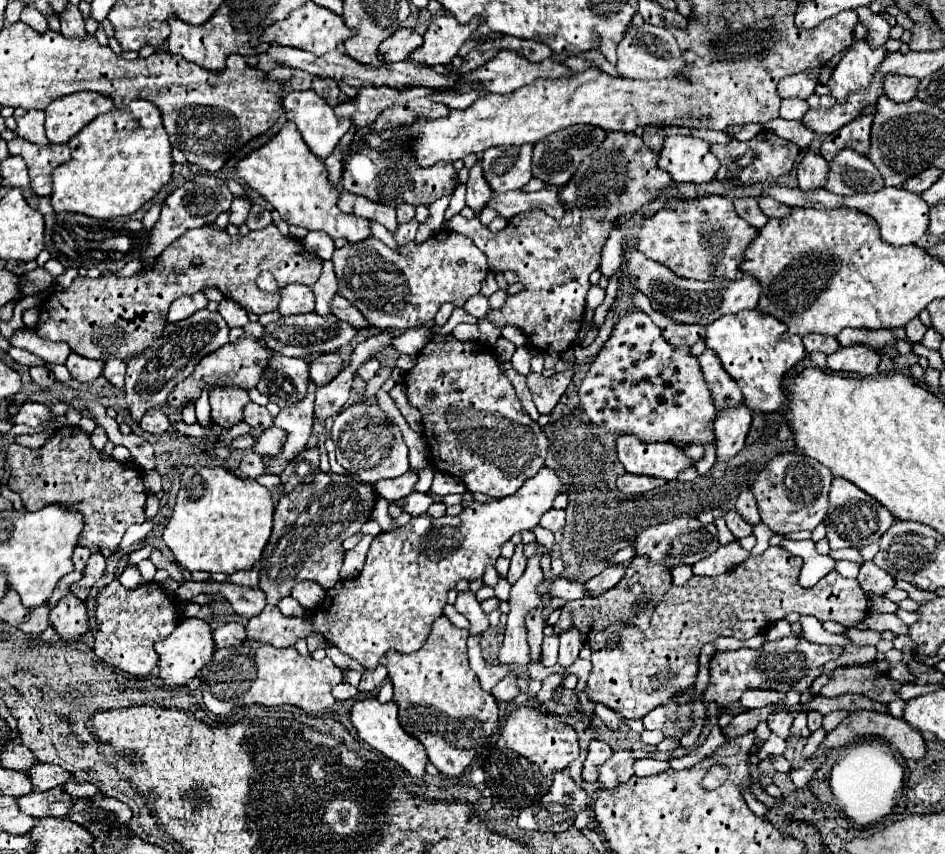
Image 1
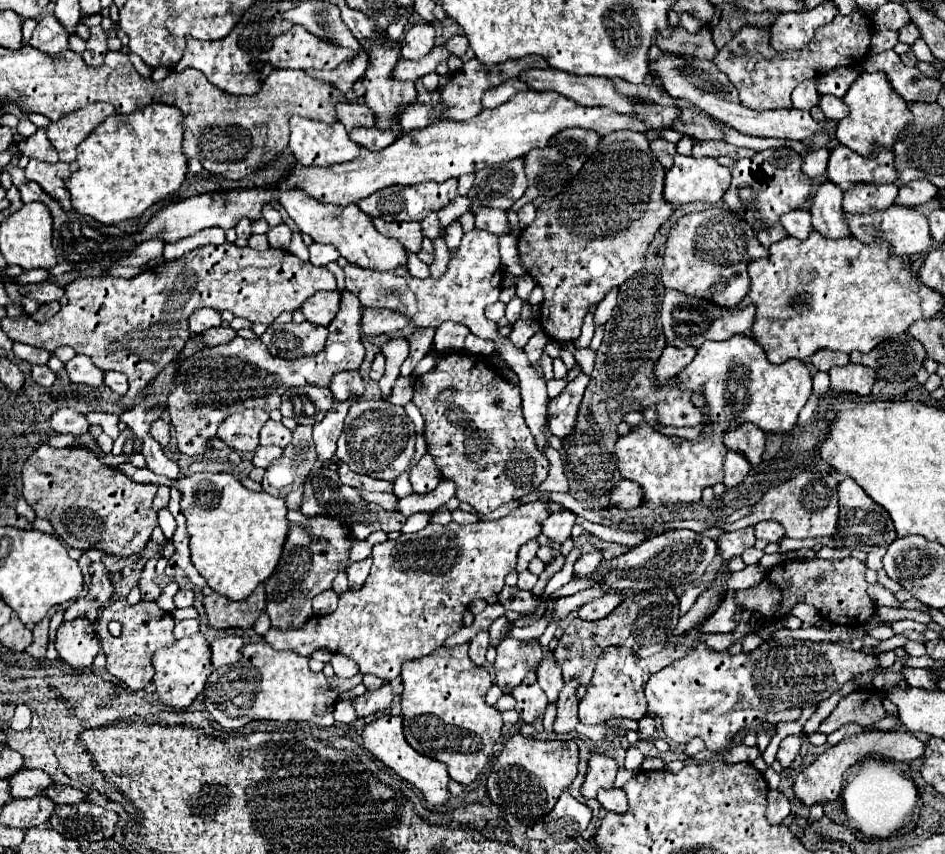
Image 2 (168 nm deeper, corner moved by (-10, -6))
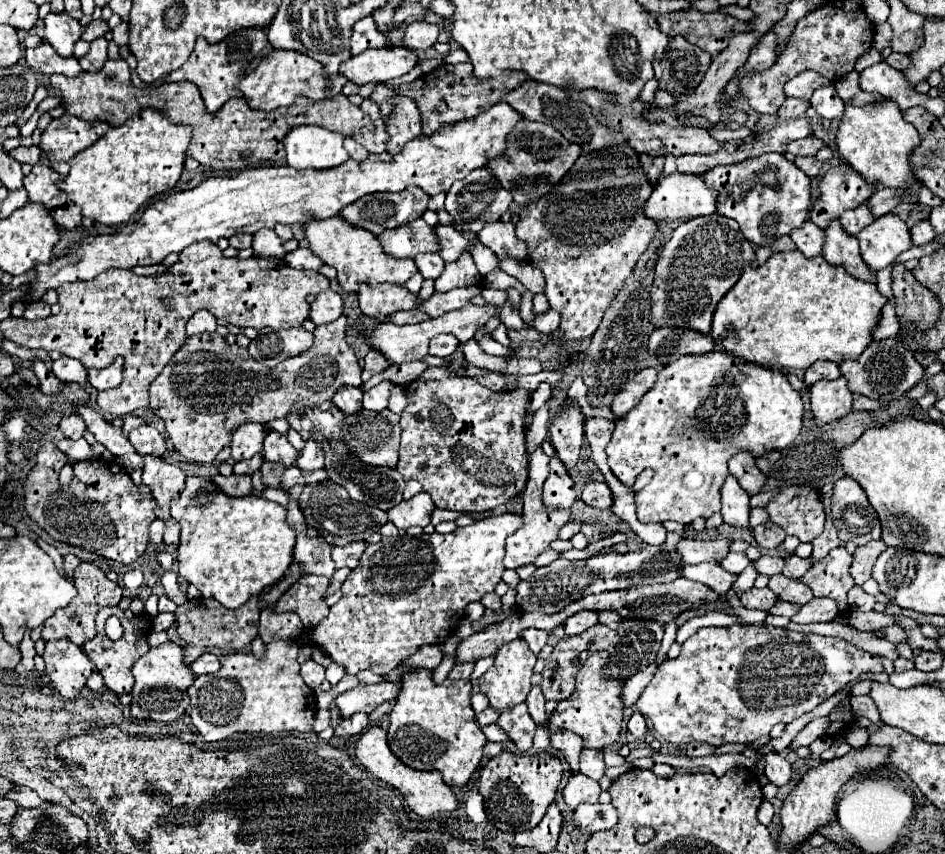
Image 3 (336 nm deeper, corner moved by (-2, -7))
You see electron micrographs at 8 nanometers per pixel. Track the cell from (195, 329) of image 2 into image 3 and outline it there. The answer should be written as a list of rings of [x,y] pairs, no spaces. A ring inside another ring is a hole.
[[[199,310],[187,322],[187,336],[201,334],[201,332],[215,332],[215,328],[217,328],[217,322],[215,322],[213,314],[209,314],[207,310]]]

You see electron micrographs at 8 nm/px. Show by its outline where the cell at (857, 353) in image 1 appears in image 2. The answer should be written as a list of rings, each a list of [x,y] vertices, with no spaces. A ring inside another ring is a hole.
[[[847,365],[847,367],[833,367],[829,371],[831,389],[835,393],[853,393],[859,397],[867,397],[875,383],[873,369],[865,369],[865,365]]]

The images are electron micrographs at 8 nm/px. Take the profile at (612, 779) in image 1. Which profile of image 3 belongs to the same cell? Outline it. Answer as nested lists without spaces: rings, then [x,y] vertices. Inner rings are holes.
[[[581,804],[575,808],[577,830],[583,834],[593,834],[597,830],[607,830],[617,822],[617,810],[613,804]]]

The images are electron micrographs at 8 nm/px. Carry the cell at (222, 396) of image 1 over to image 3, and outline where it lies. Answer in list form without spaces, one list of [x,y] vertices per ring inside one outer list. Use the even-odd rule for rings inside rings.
[[[245,422],[231,434],[231,456],[235,460],[247,460],[261,452],[265,438],[265,426],[259,422]]]

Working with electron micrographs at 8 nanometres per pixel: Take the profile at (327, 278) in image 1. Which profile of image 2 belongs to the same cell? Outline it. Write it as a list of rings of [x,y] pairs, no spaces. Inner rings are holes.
[[[345,291],[341,297],[341,309],[331,321],[329,337],[323,349],[323,357],[301,357],[301,359],[281,359],[269,355],[259,339],[235,337],[229,343],[217,347],[205,347],[195,355],[179,361],[175,387],[167,399],[167,411],[171,423],[177,431],[177,447],[189,457],[201,457],[211,449],[211,441],[217,437],[217,427],[229,415],[243,409],[263,409],[273,411],[281,407],[283,387],[295,385],[319,385],[329,387],[335,373],[359,369],[365,359],[365,347],[361,343],[361,303],[353,293]]]

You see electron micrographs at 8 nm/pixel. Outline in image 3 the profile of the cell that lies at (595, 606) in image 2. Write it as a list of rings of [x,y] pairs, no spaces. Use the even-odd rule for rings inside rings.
[[[581,610],[581,612],[577,612],[577,614],[573,614],[571,618],[565,620],[565,634],[567,636],[581,634],[581,632],[585,632],[587,628],[591,628],[595,624],[597,624],[597,612]]]

